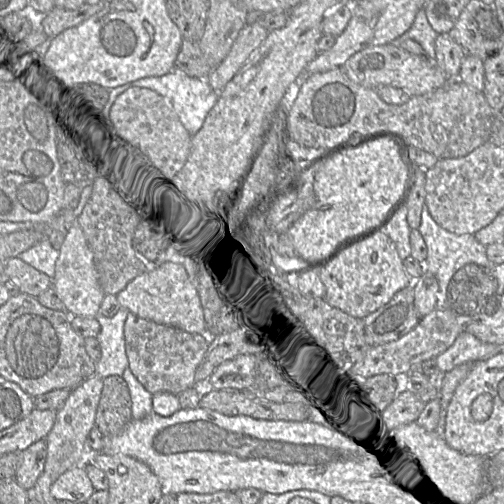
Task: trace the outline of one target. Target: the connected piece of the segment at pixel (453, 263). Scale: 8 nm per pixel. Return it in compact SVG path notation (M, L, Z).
M426 204L422 208L419 232L427 247L427 257L424 262L425 271L433 274L439 284L437 292L437 307L445 307L446 291L452 276L466 264L474 263L486 268L494 267L486 255L486 247L473 234L456 235L438 225L429 213Z

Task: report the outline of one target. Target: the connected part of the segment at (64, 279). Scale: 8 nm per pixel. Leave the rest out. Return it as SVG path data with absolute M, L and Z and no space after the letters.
M76 222L69 228L59 250L52 287L70 316L96 317L100 314L100 306L105 293L97 278L93 253L81 227Z

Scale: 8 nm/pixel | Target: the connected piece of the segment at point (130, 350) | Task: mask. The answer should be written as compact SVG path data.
M129 313L124 325L129 368L151 394L170 392L179 395L184 390L197 386L195 372L210 345L211 336L189 333Z

